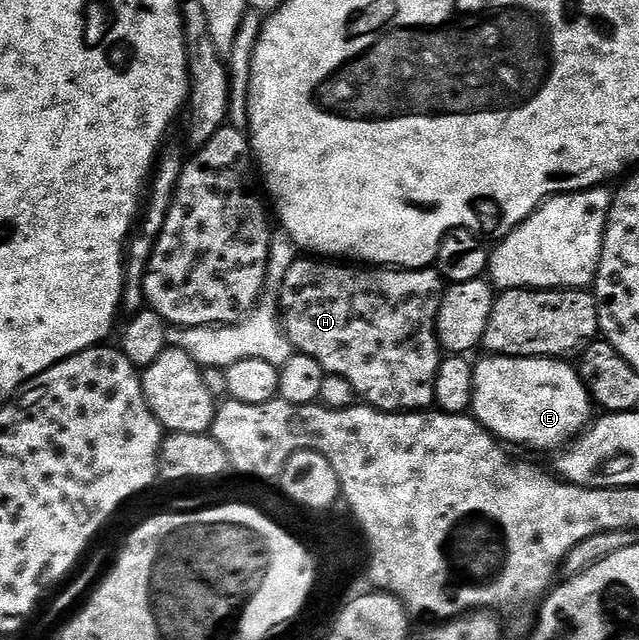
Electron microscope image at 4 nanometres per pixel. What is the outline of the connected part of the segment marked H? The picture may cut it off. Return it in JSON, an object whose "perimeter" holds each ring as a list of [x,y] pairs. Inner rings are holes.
{"perimeter":[[[307,259],[311,261],[295,261],[292,260],[288,264],[285,271],[285,279],[281,283],[283,289],[280,293],[277,293],[277,300],[279,302],[279,311],[281,314],[281,320],[283,322],[283,332],[286,333],[292,350],[297,353],[304,353],[309,355],[309,359],[317,359],[317,363],[321,363],[323,372],[333,375],[341,375],[341,379],[346,379],[350,385],[353,386],[356,398],[360,402],[366,403],[373,409],[380,409],[382,413],[414,413],[416,411],[427,411],[435,405],[435,384],[437,383],[437,371],[439,370],[439,362],[441,360],[441,350],[439,348],[439,336],[435,328],[437,327],[437,315],[439,314],[439,308],[441,307],[441,299],[443,298],[443,290],[445,288],[445,282],[439,270],[434,267],[428,267],[426,269],[392,269],[390,267],[360,267],[355,263],[336,263],[331,259]]]}

